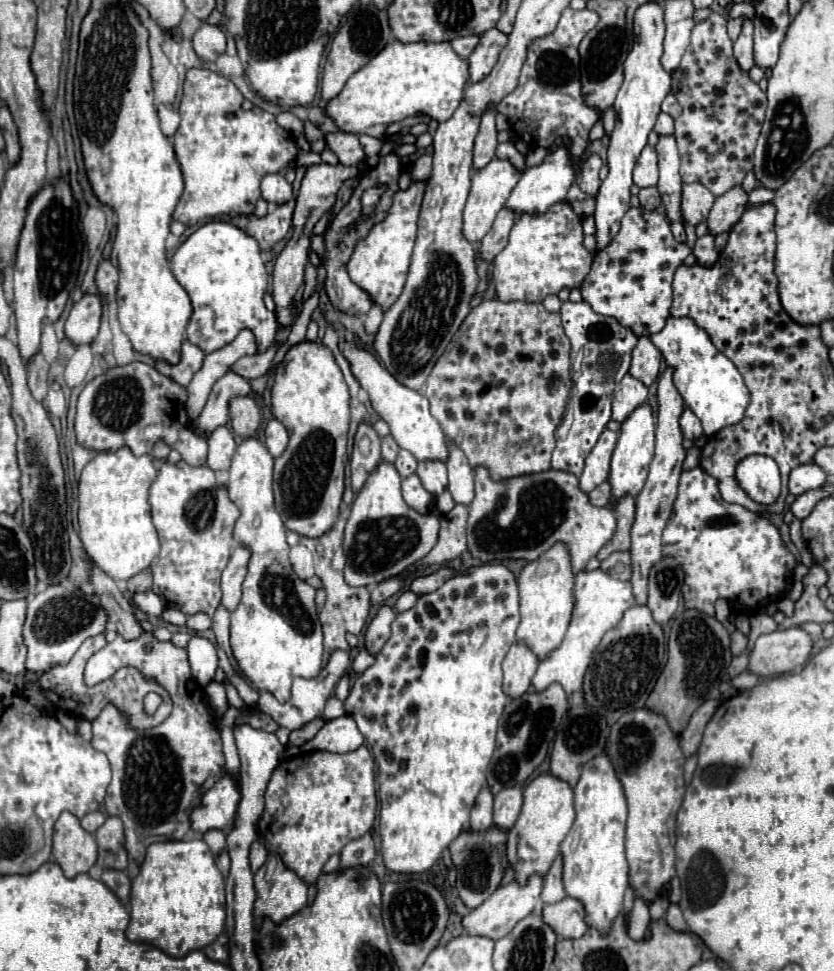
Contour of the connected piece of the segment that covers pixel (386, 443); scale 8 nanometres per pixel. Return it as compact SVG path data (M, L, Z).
M391 435L383 437L383 439L381 439L381 457L383 457L385 461L395 461L397 453L399 453L399 445L393 441L393 437L391 437Z

